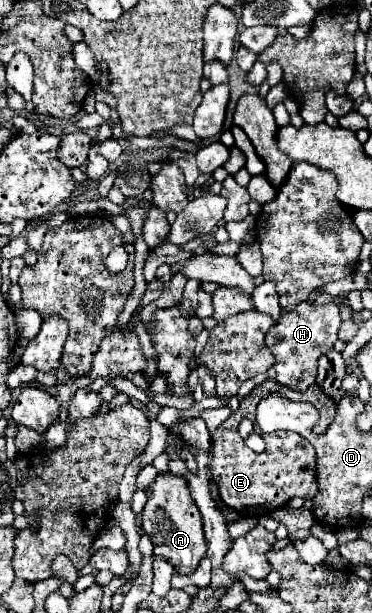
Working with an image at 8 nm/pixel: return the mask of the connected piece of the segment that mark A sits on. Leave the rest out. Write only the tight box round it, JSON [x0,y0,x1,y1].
[142,471,206,573]

